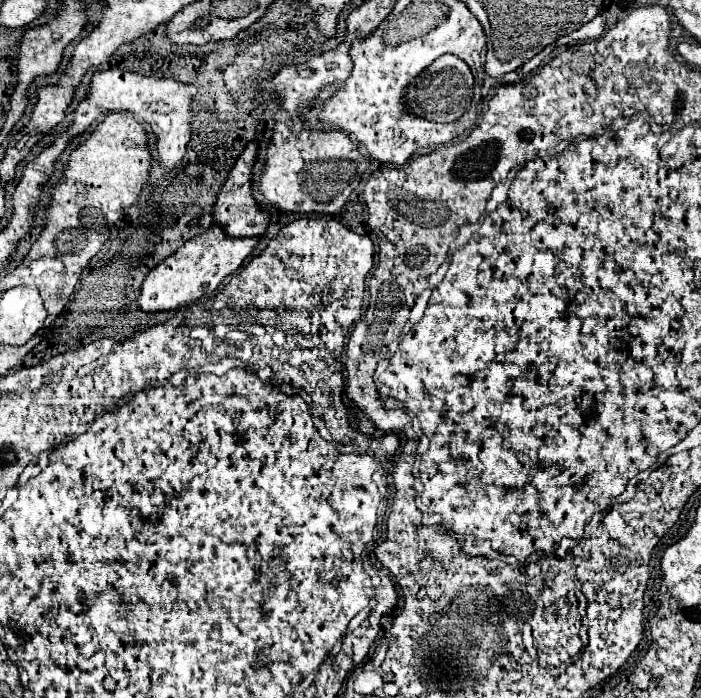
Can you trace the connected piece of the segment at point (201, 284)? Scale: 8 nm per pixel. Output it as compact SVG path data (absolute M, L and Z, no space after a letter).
M212 226L204 234L190 238L184 246L180 246L172 256L164 258L156 268L148 272L144 278L140 292L138 292L138 306L140 310L152 314L152 312L168 312L182 306L188 306L196 300L200 300L204 294L214 292L218 284L236 272L244 258L250 256L254 250L258 238L230 238L224 236L224 232L218 226Z

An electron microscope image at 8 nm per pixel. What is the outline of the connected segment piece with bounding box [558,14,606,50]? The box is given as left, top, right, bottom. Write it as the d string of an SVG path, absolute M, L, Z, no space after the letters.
M598 14L596 18L592 18L588 24L584 24L584 26L580 26L576 32L572 32L570 36L564 36L564 38L560 38L558 40L558 50L560 50L560 46L566 46L566 44L572 44L572 42L576 42L576 40L586 40L586 38L598 38L602 32L604 32L604 24L606 24L606 20Z

